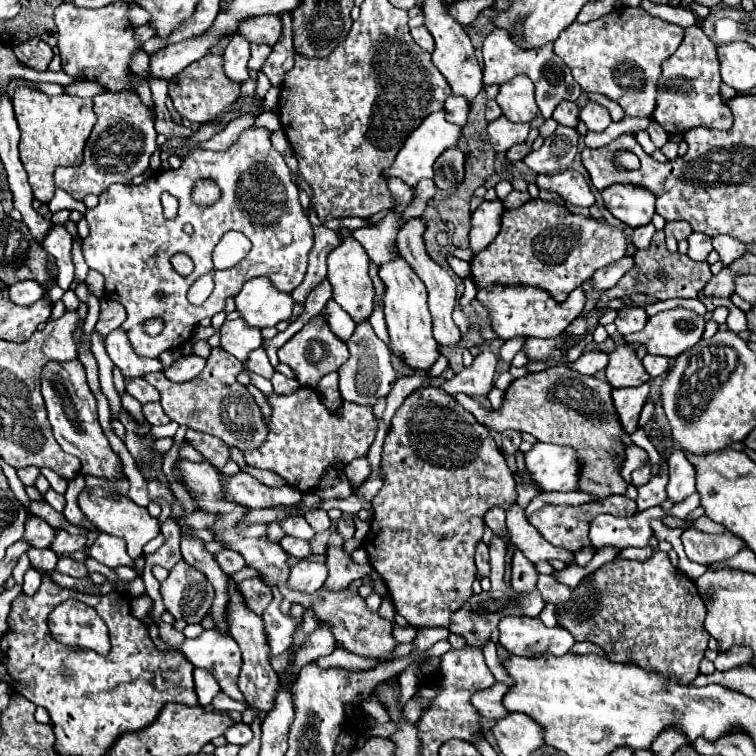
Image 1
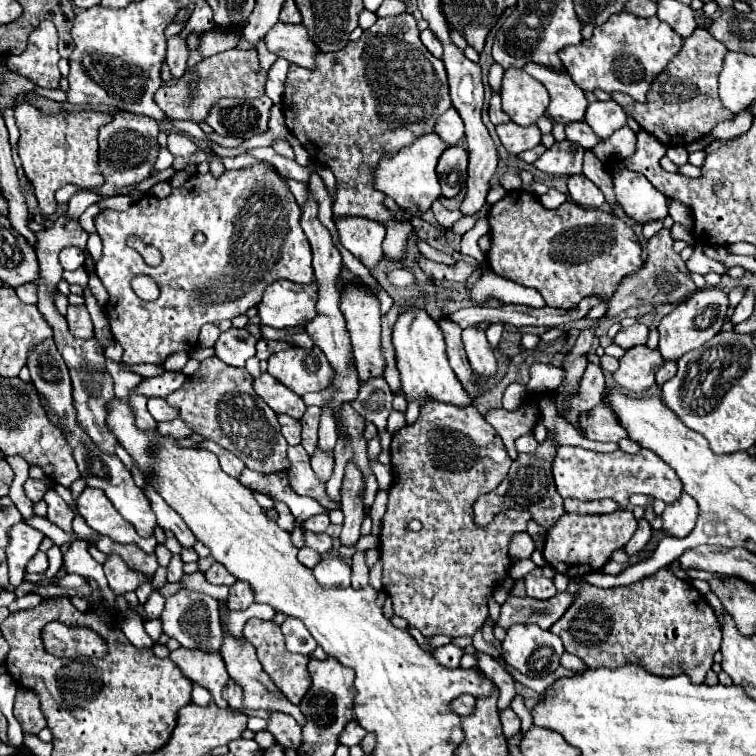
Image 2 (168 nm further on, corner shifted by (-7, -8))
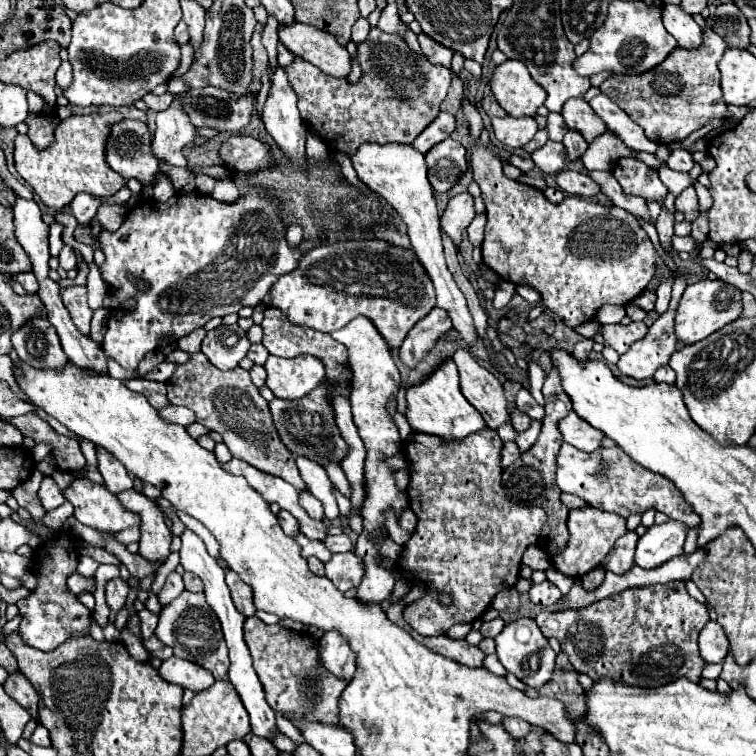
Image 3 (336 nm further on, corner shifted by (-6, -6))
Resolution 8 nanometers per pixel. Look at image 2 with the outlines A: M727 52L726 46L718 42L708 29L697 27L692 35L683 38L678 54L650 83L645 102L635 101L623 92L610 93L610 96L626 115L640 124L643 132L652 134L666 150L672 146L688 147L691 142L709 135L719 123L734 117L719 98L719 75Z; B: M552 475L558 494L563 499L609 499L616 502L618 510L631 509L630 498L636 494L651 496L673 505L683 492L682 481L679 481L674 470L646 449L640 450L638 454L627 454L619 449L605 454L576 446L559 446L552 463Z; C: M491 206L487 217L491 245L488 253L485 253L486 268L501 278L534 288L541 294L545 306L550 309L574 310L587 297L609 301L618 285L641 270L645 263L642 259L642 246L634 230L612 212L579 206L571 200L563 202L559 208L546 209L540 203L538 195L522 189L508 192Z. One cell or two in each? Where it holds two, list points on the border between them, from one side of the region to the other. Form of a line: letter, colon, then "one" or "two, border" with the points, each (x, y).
A: one
B: one
C: one

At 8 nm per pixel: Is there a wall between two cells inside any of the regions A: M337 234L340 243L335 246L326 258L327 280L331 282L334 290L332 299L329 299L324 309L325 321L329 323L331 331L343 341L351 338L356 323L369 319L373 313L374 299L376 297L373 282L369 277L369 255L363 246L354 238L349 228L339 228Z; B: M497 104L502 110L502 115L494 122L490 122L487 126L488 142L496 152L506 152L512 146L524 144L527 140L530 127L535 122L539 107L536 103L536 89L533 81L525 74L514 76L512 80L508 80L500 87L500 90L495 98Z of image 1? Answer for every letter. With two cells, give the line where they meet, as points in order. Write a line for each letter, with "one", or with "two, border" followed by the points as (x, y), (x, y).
A: two, border (333, 298), (350, 315), (355, 323)
B: two, border (501, 115), (515, 123), (529, 122), (531, 124)

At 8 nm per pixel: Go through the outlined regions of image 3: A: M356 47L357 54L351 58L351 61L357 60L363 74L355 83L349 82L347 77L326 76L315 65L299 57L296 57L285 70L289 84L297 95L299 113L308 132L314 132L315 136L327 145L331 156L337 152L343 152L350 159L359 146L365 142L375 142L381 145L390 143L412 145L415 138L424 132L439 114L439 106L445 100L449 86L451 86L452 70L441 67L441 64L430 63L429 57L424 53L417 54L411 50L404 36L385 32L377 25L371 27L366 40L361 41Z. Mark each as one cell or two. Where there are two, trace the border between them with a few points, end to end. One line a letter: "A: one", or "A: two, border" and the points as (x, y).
A: one

